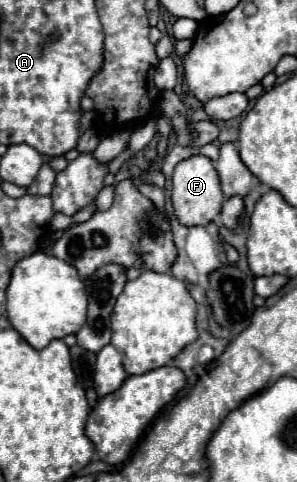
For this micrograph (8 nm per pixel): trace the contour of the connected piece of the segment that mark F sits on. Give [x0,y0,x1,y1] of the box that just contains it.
[171,156,223,226]

